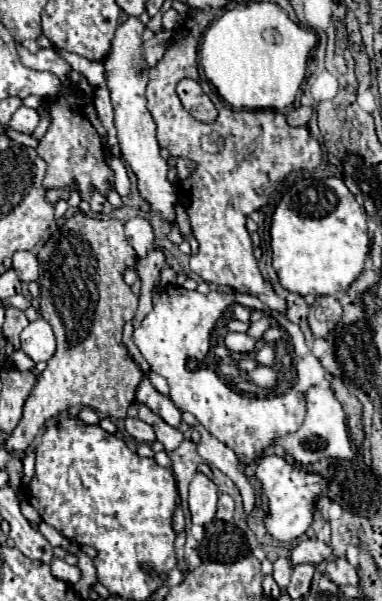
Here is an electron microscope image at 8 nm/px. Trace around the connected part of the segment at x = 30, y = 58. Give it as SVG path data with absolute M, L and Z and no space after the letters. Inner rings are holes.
M16 43L16 49L18 49L20 61L24 67L30 67L36 71L50 71L50 73L58 75L64 83L70 83L66 77L66 73L70 71L70 65L54 49L40 49L38 53L30 53L20 43Z

